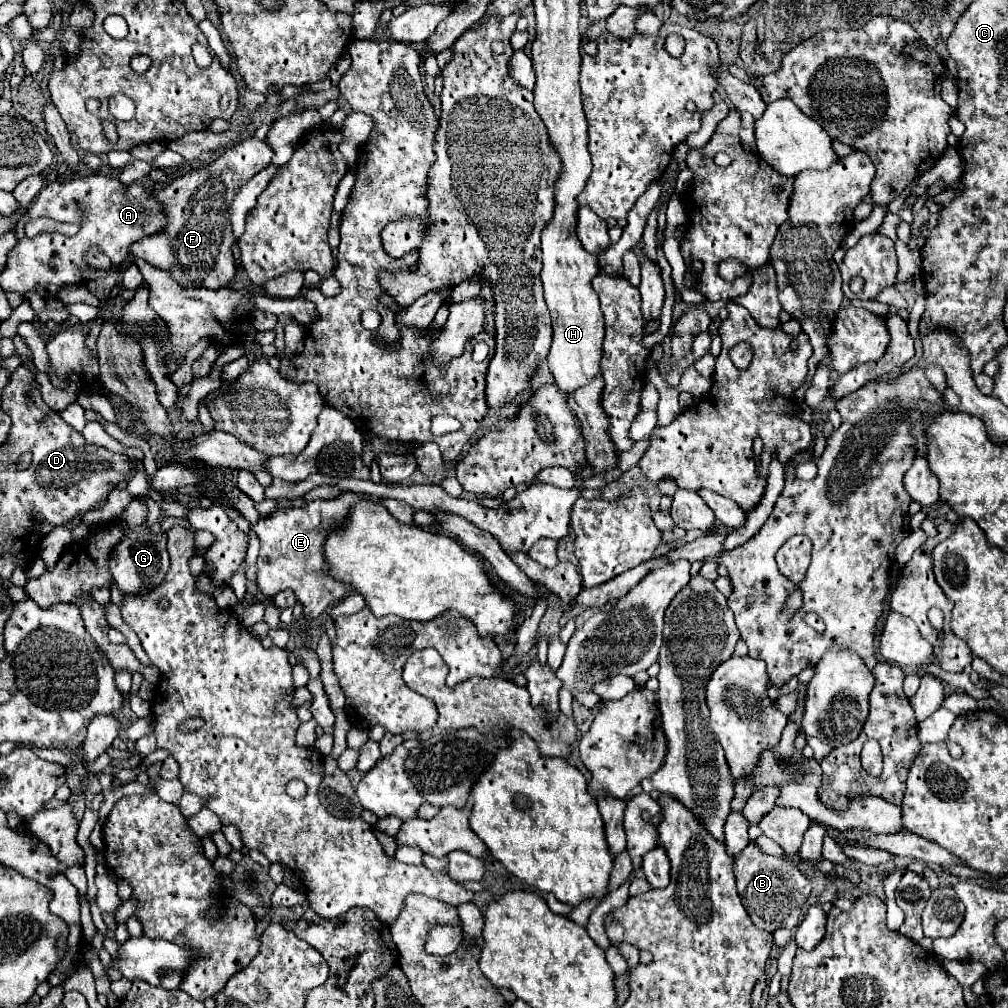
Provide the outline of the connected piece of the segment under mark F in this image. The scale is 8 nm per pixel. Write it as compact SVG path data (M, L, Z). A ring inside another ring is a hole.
M247 137L231 147L225 155L215 159L211 165L175 177L157 195L163 211L169 217L167 227L153 237L137 241L131 247L133 255L149 261L157 269L169 271L171 277L181 285L207 289L225 287L235 277L235 259L231 253L235 237L231 233L227 209L233 203L239 187L247 183L255 173L265 169L271 157L271 147L265 141Z

